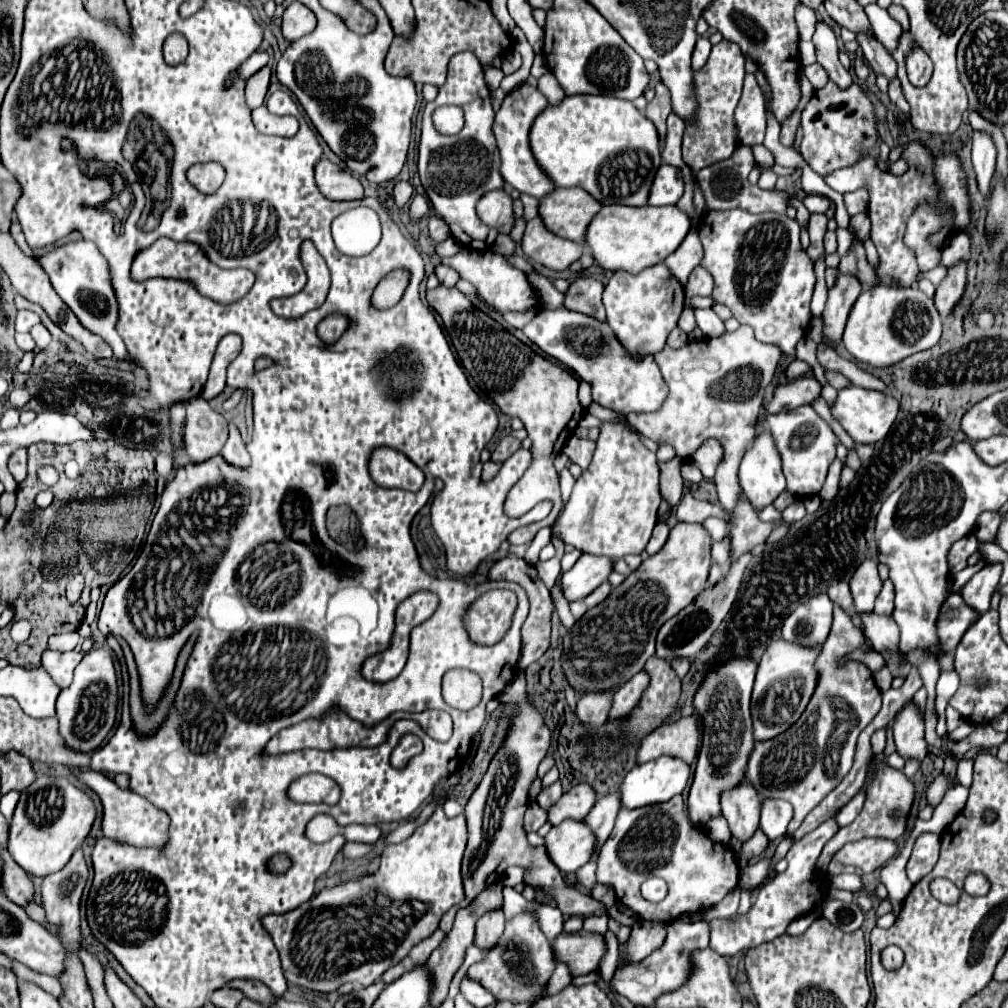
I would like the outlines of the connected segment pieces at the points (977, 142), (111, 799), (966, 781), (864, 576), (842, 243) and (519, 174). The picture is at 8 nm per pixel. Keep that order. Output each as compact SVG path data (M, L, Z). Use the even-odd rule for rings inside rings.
M974 133L974 145L972 145L972 165L976 171L976 181L982 197L990 197L992 191L992 175L996 165L996 147L992 139L986 133Z
M84 771L78 775L78 779L90 787L102 801L104 807L104 821L102 821L102 833L106 837L114 837L114 839L122 839L134 847L162 847L166 845L166 829L170 819L166 817L166 813L162 813L160 809L156 809L150 801L146 801L144 797L138 797L136 793L130 793L128 789L118 789L116 783L102 775L102 773L94 773L94 771Z
M966 759L966 761L958 763L958 781L964 787L972 785L972 759Z
M864 561L854 577L850 579L850 591L854 597L854 609L856 611L872 611L874 599L882 589L882 579L878 577L876 561Z
M836 229L836 235L838 235L838 257L844 257L856 245L856 237L848 229Z
M524 83L506 95L500 111L496 113L496 121L494 121L494 135L496 135L496 143L500 149L500 157L502 157L500 173L502 173L504 181L508 185L512 185L514 189L518 189L520 193L528 193L538 199L542 199L554 191L552 179L542 171L542 167L538 165L538 161L534 159L534 153L530 149L530 127L532 127L534 119L546 107L548 107L546 97L536 87L530 87Z

